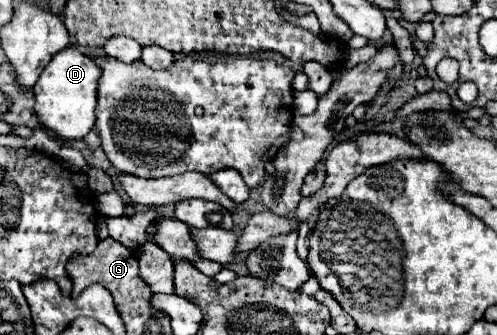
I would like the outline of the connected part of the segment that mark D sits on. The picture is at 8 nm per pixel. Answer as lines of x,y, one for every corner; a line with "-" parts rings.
73,46
59,50
53,54
51,62
41,72
37,84
33,86
35,94
35,112
39,114
39,122
53,130
63,140
79,140
89,134
95,124
95,108
97,108
97,86
101,78
101,68
95,60

